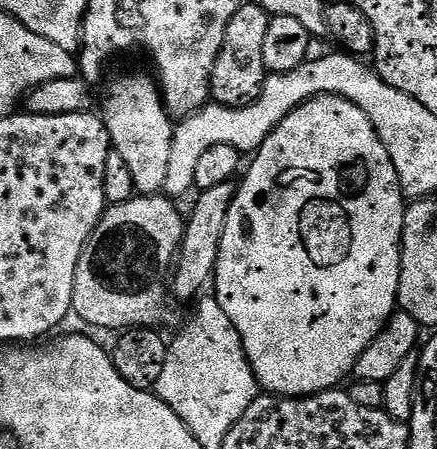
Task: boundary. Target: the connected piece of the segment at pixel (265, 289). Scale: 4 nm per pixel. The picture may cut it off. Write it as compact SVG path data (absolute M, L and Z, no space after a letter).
M316 96L301 108L296 108L265 138L251 160L252 165L249 168L247 165L239 181L230 214L226 214L226 230L222 234L222 246L216 263L214 297L237 327L246 358L256 375L256 383L265 393L274 396L313 396L339 389L343 385L340 383L355 373L362 350L378 338L382 326L398 308L400 239L404 233L406 197L400 188L394 162L390 162L390 154L386 154L386 146L382 146L370 118L366 118L354 102L341 96Z

